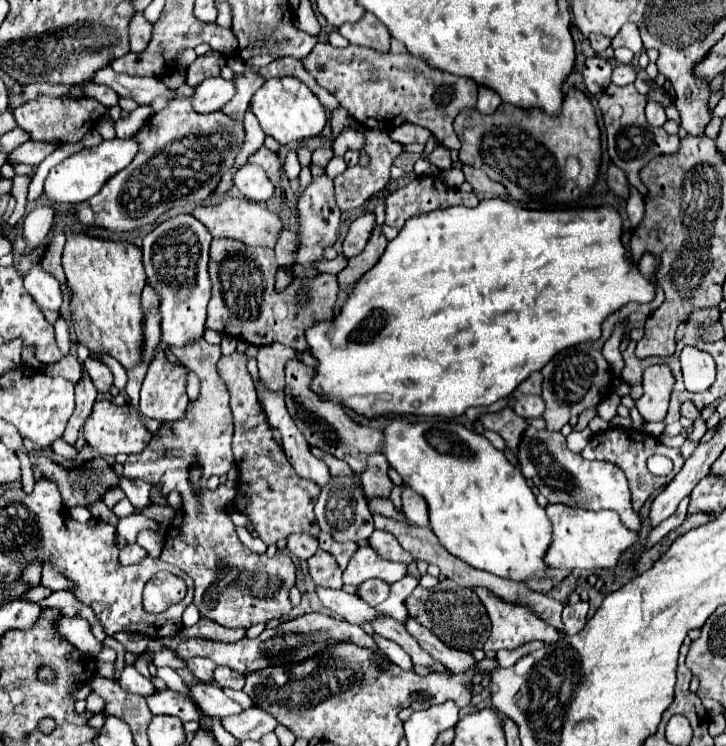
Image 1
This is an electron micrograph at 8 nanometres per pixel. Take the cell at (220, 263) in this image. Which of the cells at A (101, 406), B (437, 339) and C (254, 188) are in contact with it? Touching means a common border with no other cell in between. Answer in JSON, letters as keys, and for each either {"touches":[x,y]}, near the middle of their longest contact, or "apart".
{"A":"apart","B":{"touches":[311,326]},"C":"apart"}

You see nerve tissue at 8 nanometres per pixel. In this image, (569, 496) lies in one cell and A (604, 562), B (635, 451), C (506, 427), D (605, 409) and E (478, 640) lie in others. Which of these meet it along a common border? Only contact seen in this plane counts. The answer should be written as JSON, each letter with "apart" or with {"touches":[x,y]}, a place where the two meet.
{"A":{"touches":[598,510]},"B":{"touches":[621,470]},"C":{"touches":[520,441]},"D":"apart","E":"apart"}

